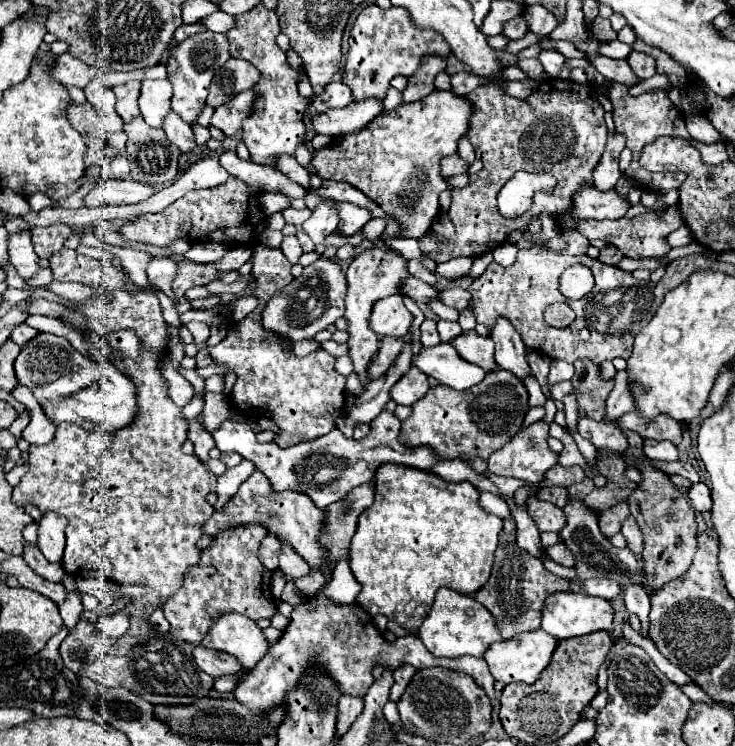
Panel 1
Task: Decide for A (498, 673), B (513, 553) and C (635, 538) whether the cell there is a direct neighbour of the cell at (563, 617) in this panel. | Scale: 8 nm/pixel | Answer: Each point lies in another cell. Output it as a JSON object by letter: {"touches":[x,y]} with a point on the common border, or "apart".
{"A":{"touches":[549,633]},"B":{"touches":[544,602]},"C":"apart"}

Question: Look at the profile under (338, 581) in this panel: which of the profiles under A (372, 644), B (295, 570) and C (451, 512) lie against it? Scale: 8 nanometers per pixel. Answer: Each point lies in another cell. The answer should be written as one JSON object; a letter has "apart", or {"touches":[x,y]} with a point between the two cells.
{"A":{"touches":[335,601]},"B":"apart","C":{"touches":[355,578]}}

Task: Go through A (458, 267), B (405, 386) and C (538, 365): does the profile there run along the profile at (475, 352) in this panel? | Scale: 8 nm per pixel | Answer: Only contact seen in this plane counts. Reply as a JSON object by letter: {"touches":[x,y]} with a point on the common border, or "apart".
{"A":"apart","B":"apart","C":"apart"}

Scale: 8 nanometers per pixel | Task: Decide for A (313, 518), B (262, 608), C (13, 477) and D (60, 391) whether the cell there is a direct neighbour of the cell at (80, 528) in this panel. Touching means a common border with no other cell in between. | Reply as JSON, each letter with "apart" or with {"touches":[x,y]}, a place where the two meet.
{"A":{"touches":[206,521]},"B":{"touches":[183,579]},"C":{"touches":[23,475]},"D":{"touches":[135,400]}}

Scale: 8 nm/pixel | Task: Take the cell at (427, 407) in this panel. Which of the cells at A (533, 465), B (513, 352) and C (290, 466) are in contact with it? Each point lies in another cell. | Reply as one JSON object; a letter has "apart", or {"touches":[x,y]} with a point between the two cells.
{"A":{"touches":[503,445]},"B":{"touches":[510,371]},"C":{"touches":[425,446]}}

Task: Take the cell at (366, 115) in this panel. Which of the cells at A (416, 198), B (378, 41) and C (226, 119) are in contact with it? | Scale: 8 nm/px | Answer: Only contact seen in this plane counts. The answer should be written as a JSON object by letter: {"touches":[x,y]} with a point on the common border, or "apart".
{"A":{"touches":[360,130]},"B":{"touches":[368,97]},"C":"apart"}

